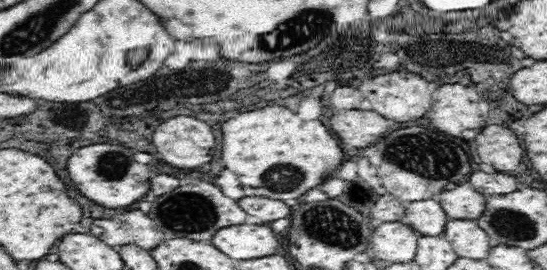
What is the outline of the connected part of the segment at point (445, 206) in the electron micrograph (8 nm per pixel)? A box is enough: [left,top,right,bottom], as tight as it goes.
[436,183,487,220]

